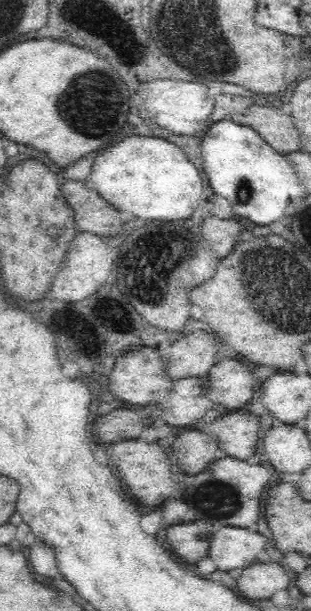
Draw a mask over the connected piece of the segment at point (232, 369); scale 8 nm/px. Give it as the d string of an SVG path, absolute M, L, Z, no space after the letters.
M222 359L208 373L208 397L223 411L239 410L252 399L254 375L238 359Z

